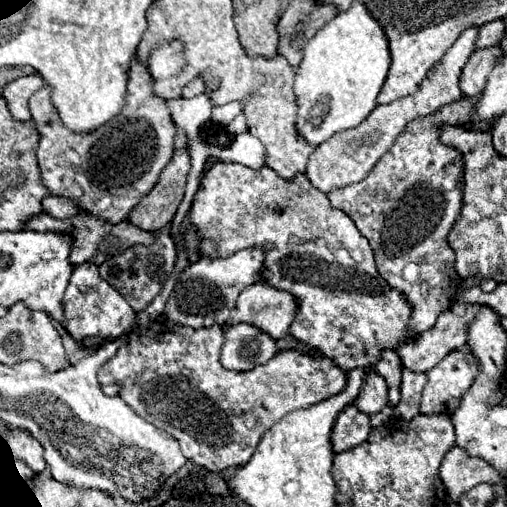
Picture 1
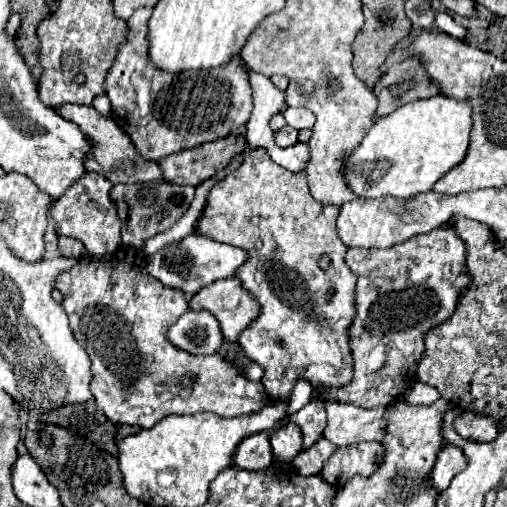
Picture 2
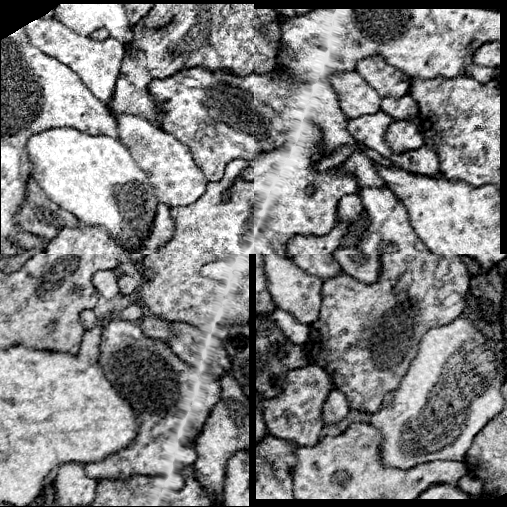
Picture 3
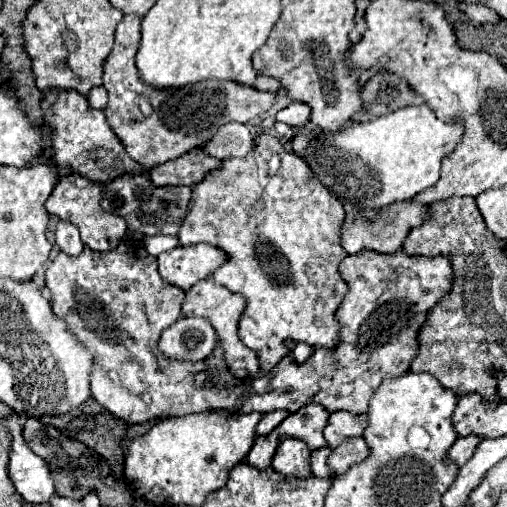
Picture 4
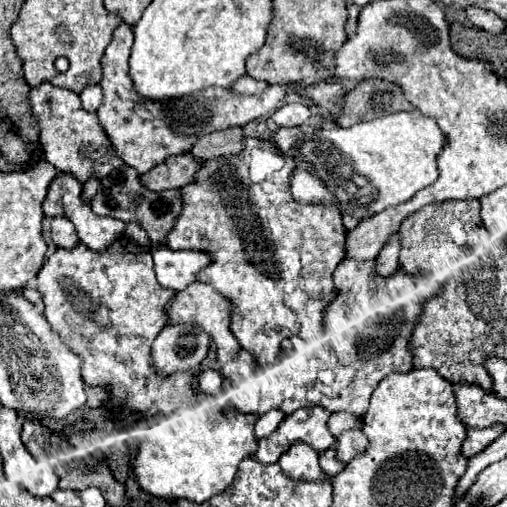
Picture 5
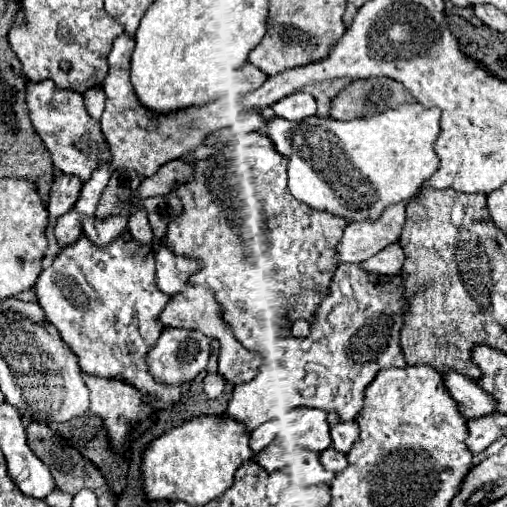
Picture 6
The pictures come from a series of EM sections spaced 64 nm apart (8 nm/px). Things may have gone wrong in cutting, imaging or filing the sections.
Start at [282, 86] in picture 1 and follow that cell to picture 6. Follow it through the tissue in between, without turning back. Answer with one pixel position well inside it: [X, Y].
[306, 13]

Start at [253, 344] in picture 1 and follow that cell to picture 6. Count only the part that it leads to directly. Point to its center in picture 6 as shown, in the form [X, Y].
[181, 355]

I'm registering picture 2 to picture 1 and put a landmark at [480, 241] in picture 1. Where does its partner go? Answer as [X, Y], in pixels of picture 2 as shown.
[455, 358]

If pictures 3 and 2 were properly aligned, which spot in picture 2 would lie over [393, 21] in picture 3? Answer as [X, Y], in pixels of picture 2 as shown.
[394, 494]

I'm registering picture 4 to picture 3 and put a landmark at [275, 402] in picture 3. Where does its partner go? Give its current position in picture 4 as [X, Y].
[102, 193]

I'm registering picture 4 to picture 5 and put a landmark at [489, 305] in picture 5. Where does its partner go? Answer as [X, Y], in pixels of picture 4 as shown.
[486, 307]

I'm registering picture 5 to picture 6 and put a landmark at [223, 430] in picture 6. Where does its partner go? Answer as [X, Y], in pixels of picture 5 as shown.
[225, 423]

